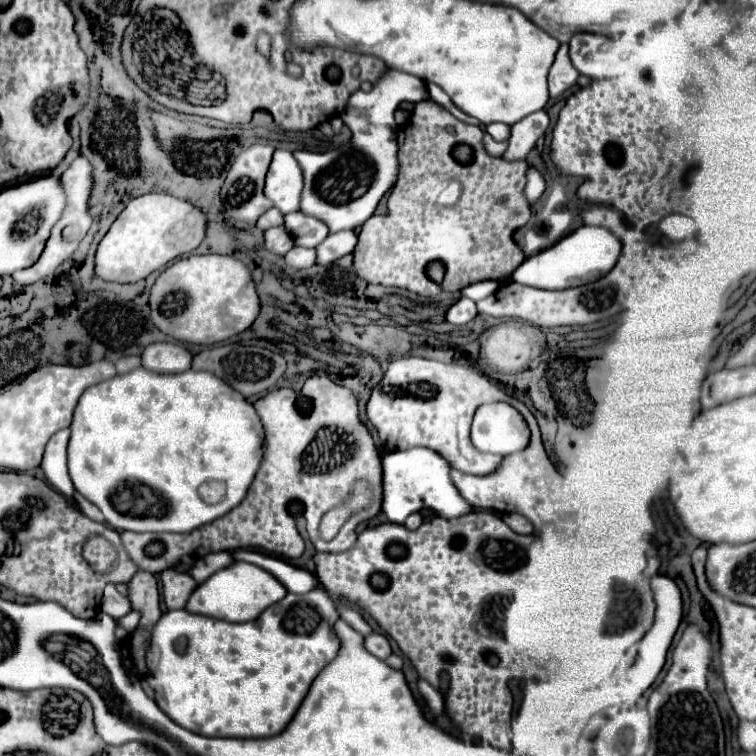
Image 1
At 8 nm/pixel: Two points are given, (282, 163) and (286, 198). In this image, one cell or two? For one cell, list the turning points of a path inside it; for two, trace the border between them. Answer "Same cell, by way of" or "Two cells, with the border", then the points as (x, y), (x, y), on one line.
Same cell, by way of (293, 181)

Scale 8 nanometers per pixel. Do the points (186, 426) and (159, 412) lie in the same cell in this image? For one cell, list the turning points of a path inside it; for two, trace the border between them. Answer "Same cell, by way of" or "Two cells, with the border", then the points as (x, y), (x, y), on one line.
Same cell, by way of (173, 430)

